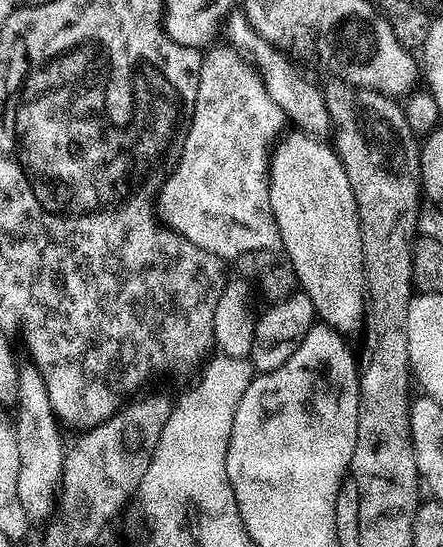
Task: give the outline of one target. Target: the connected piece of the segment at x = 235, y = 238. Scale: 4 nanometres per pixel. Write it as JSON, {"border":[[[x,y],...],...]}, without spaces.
{"border":[[[210,48],[201,58],[195,111],[187,131],[189,145],[183,143],[185,161],[177,160],[181,169],[174,167],[177,177],[170,173],[173,181],[169,178],[165,181],[158,194],[157,206],[168,228],[182,233],[191,243],[203,247],[203,251],[232,259],[243,255],[243,251],[276,250],[281,244],[269,202],[269,164],[271,150],[282,136],[281,128],[287,125],[287,118],[275,99],[271,99],[257,69],[236,48],[217,48]]]}

